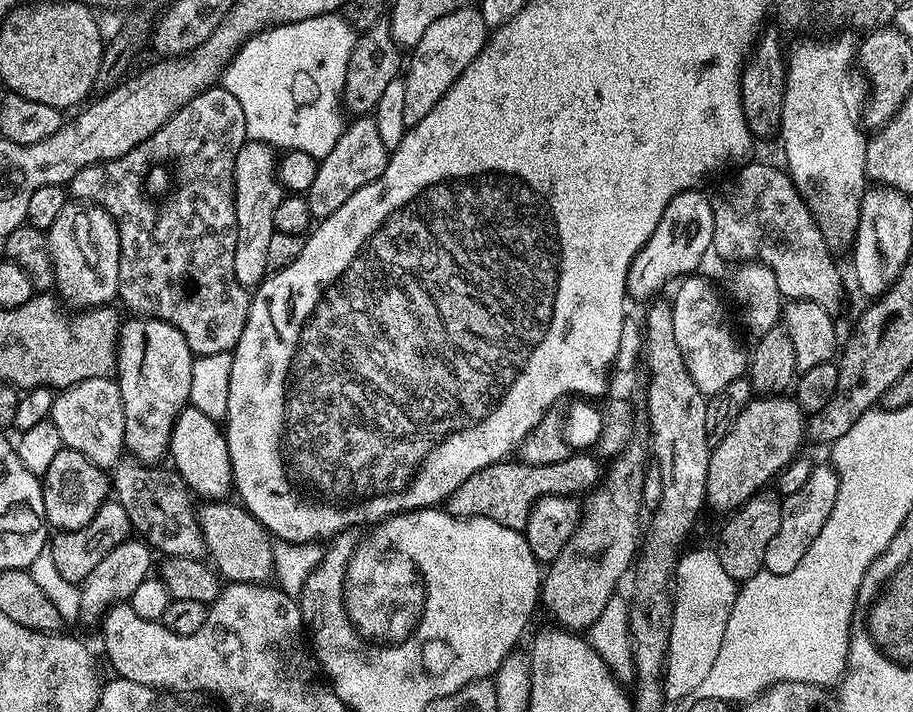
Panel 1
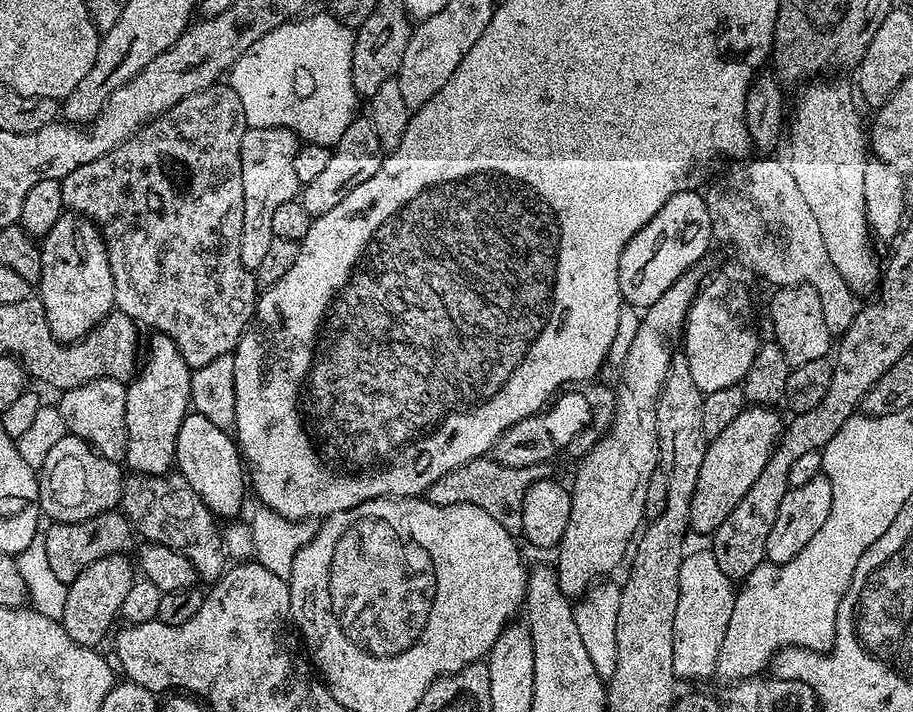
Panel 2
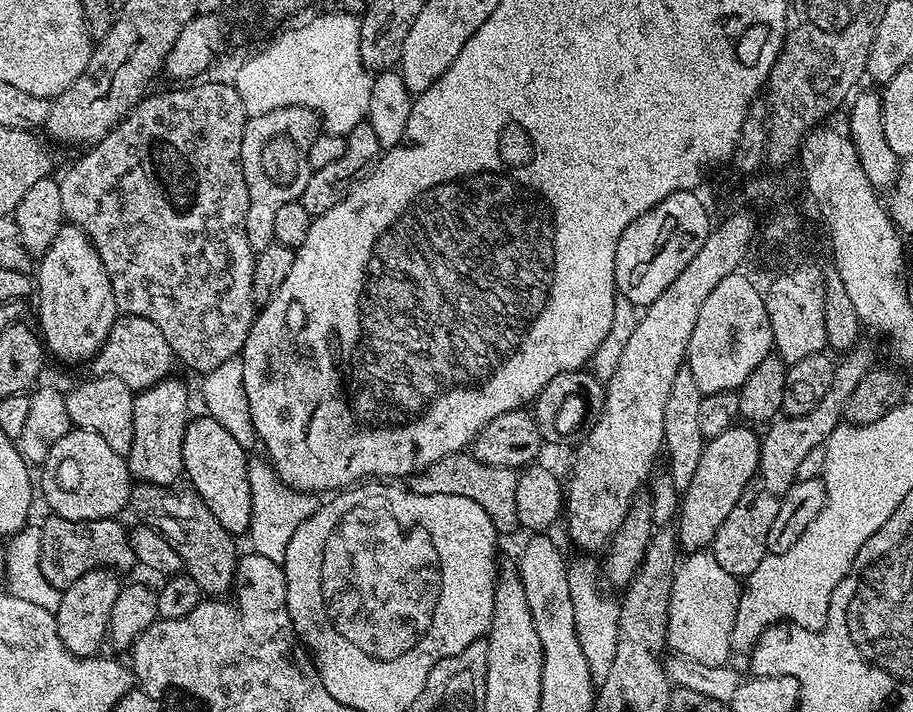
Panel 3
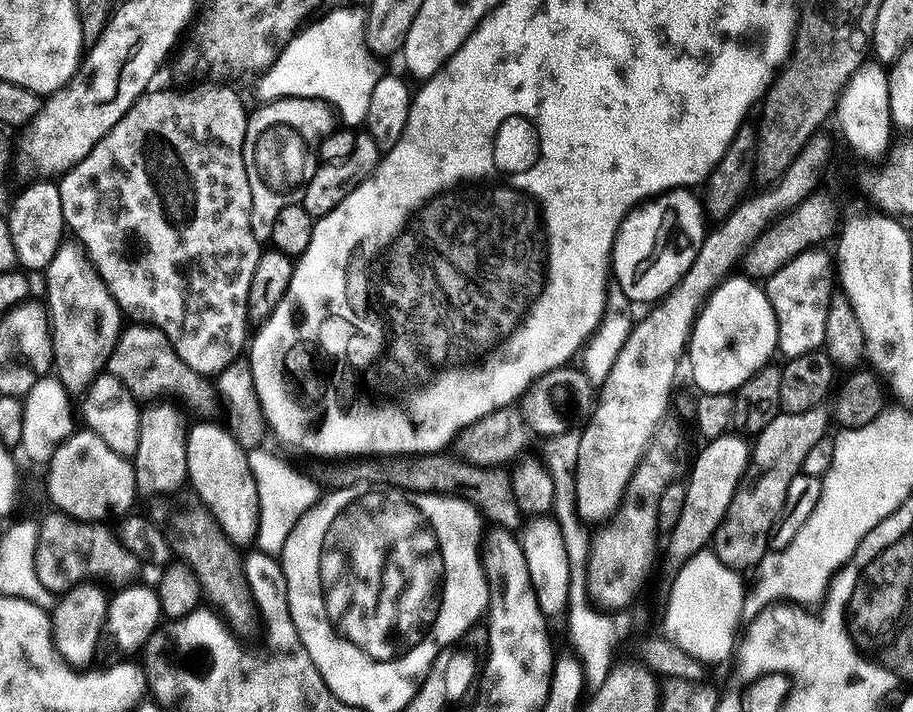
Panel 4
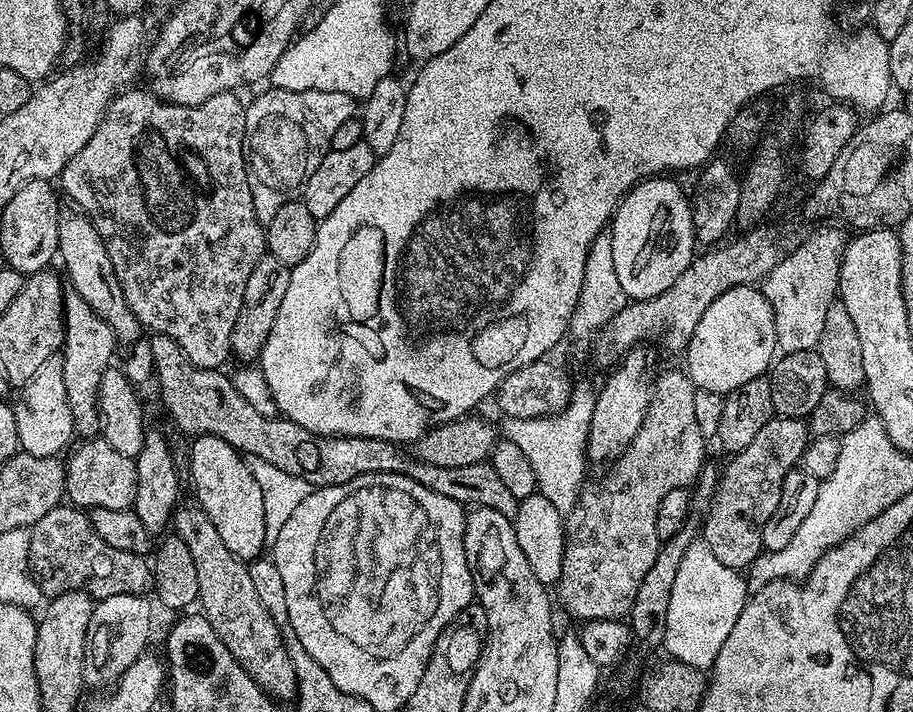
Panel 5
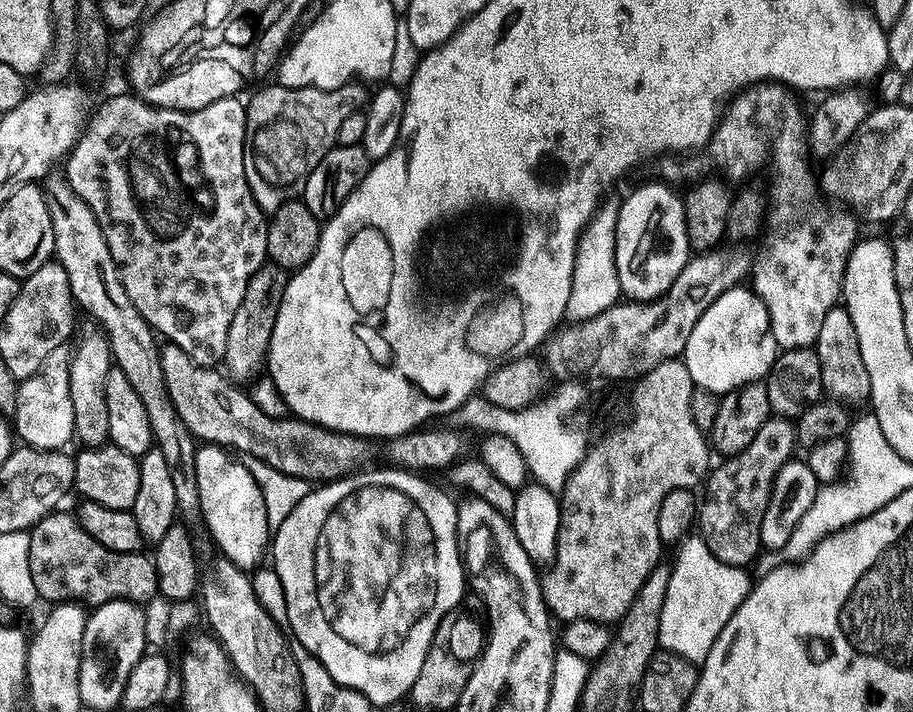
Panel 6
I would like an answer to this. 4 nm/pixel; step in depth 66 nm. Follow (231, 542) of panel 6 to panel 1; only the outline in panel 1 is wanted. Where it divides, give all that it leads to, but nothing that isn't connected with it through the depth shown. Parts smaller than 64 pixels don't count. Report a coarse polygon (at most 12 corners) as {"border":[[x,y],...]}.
{"border":[[182,409],[168,450],[197,497],[233,491],[225,429]]}

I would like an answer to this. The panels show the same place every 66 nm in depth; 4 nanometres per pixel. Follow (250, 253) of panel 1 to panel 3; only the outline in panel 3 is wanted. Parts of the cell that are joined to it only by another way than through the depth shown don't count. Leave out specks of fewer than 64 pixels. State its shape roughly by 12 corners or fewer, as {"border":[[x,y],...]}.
{"border":[[311,108],[245,119],[245,230],[257,253],[314,171]]}

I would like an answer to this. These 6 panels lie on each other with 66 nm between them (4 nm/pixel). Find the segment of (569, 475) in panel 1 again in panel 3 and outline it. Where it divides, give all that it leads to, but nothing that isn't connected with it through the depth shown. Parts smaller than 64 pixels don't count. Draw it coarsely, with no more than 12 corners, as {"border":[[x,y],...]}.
{"border":[[467,451],[411,477],[411,491],[470,498],[497,533],[520,532],[511,468]]}

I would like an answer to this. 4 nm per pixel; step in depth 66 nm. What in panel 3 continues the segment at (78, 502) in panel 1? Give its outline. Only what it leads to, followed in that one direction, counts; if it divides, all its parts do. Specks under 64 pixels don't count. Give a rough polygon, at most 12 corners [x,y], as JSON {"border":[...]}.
{"border":[[73,427],[43,462],[48,512],[119,517],[132,499],[128,461]]}

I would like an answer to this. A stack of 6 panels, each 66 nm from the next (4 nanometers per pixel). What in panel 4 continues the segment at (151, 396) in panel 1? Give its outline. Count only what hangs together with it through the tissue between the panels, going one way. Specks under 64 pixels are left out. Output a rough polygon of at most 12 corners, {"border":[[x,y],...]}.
{"border":[[170,402],[140,409],[130,457],[137,493],[188,484],[185,413]]}

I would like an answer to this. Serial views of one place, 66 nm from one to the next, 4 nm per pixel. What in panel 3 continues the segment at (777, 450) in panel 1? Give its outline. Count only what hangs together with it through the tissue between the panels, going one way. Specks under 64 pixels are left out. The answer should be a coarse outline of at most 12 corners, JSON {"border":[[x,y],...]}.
{"border":[[737,426],[705,443],[682,490],[676,543],[703,552],[758,466]]}

